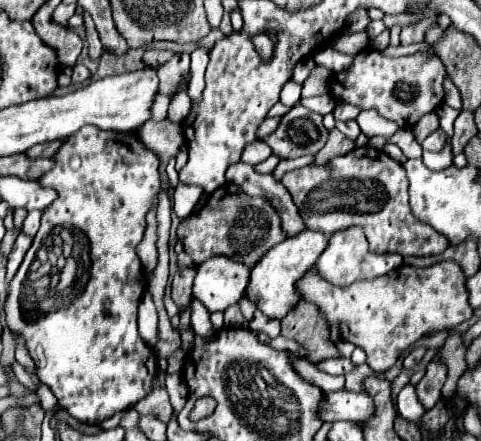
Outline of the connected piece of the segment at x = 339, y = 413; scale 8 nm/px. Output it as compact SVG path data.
M339 390L323 396L319 414L323 422L337 422L337 420L367 422L375 414L375 404L369 394Z

